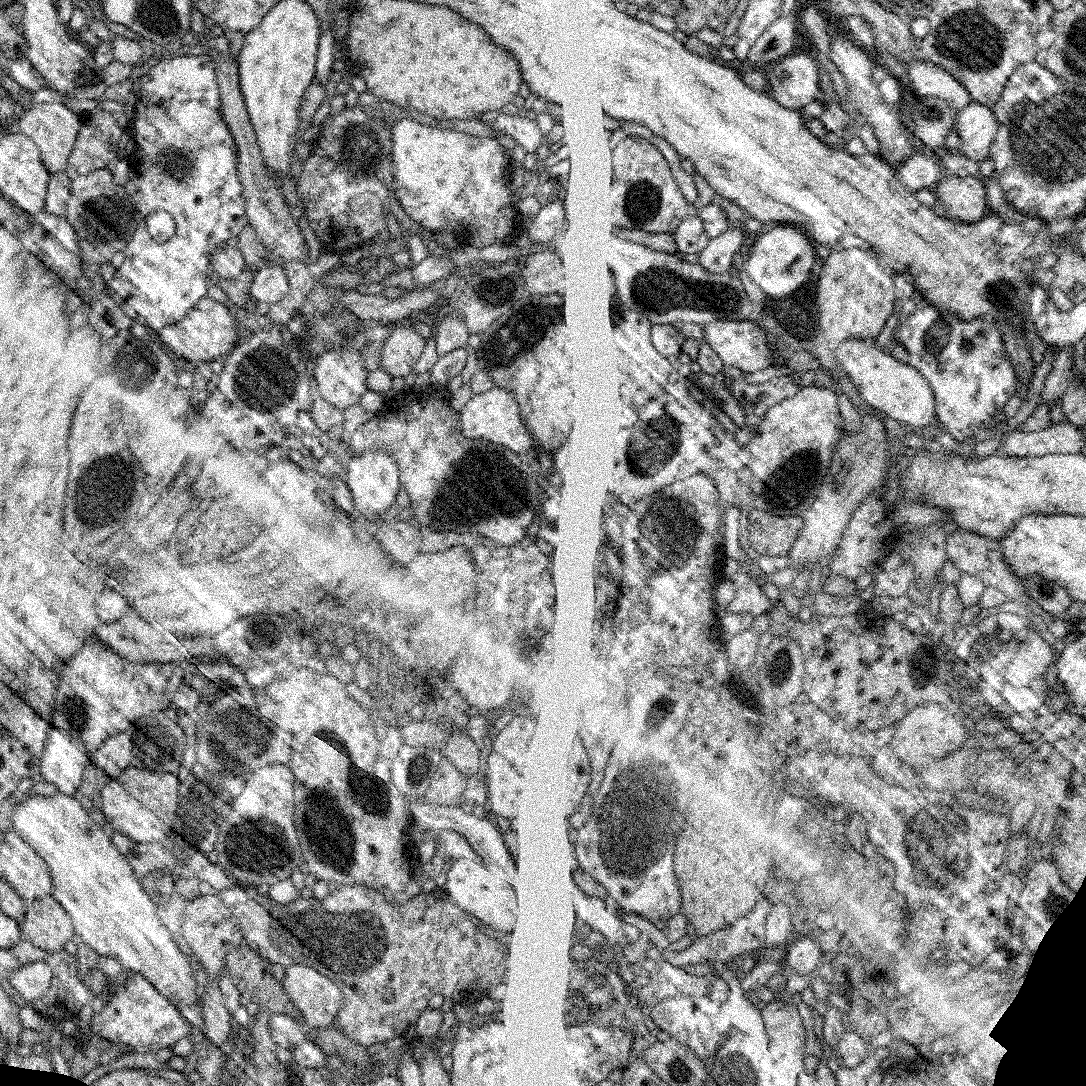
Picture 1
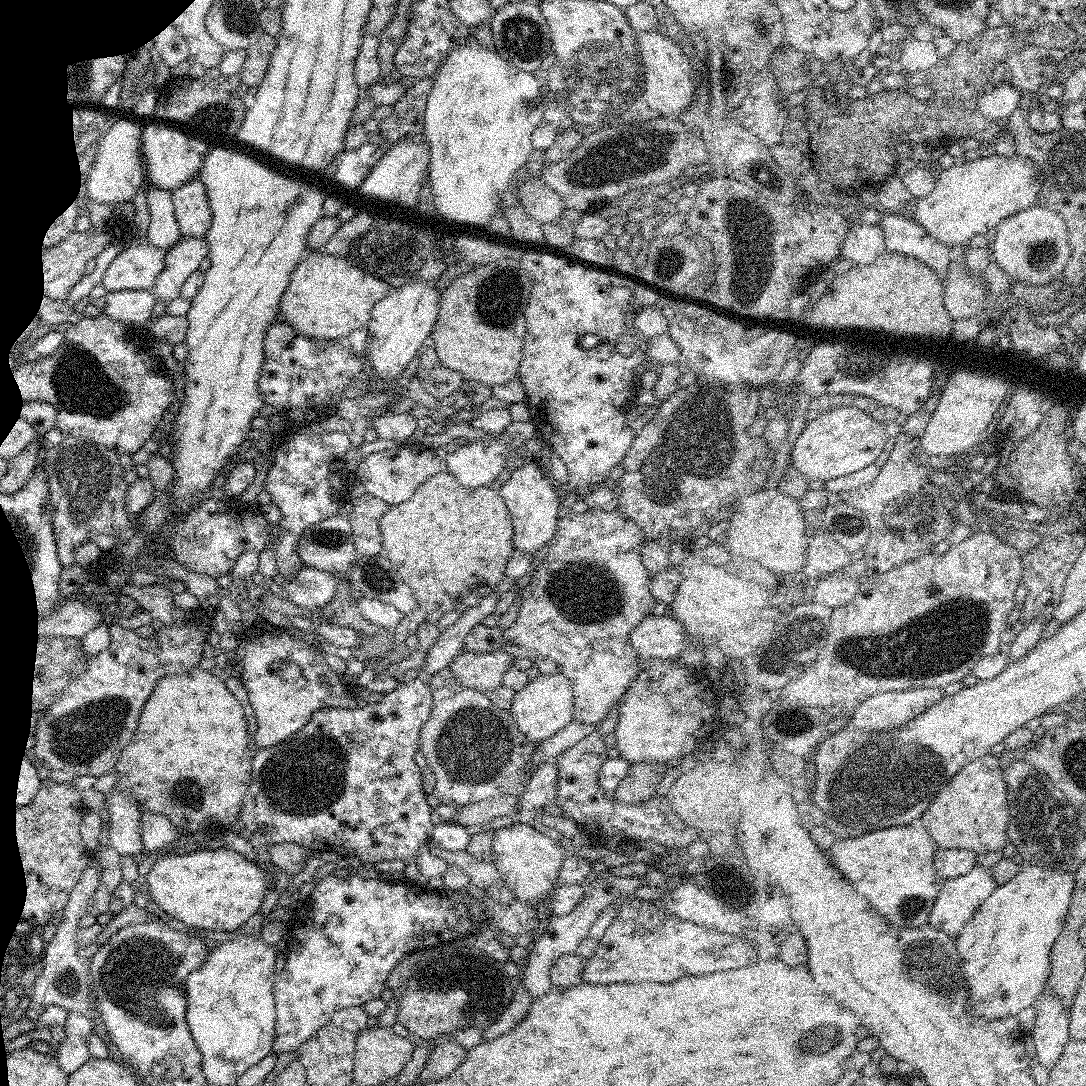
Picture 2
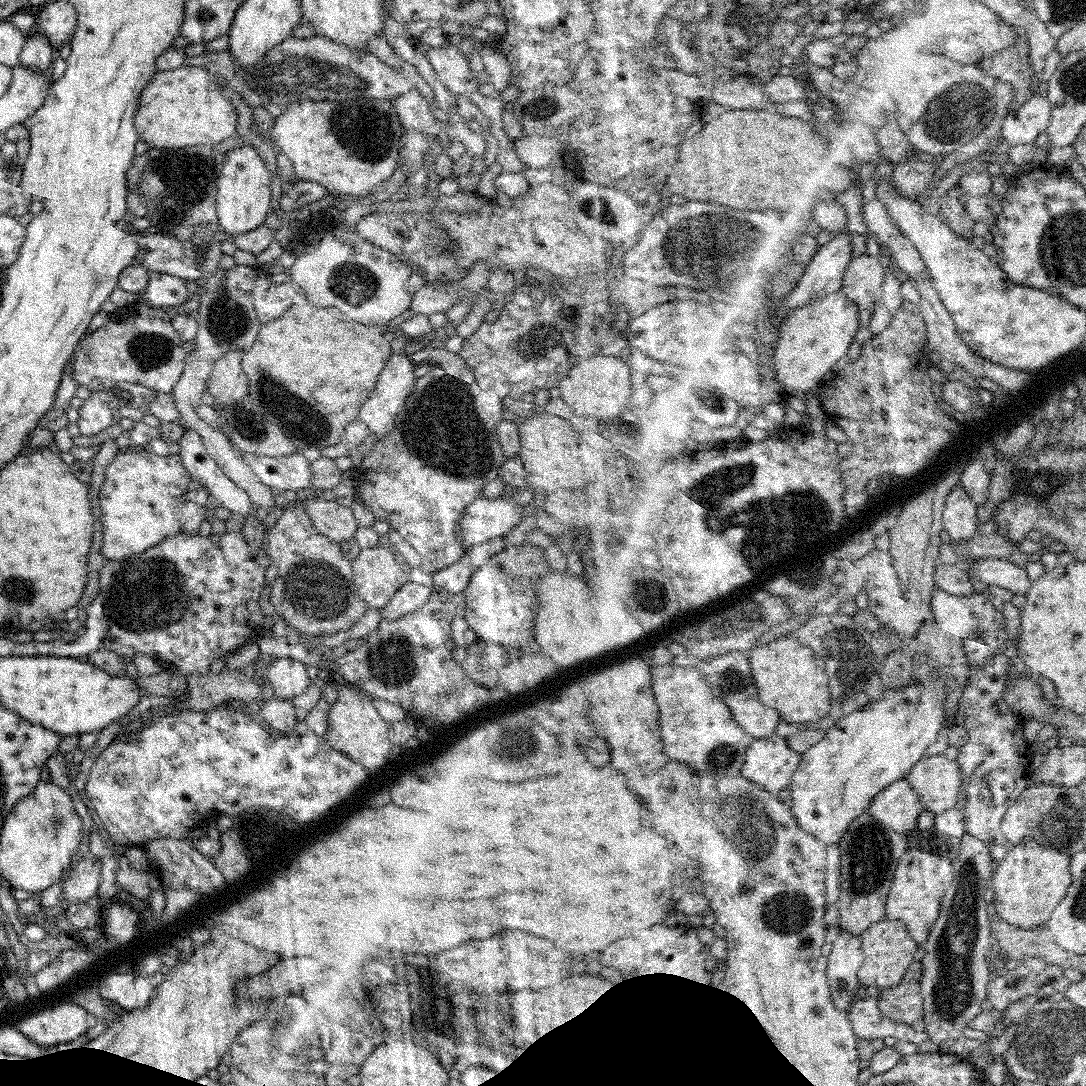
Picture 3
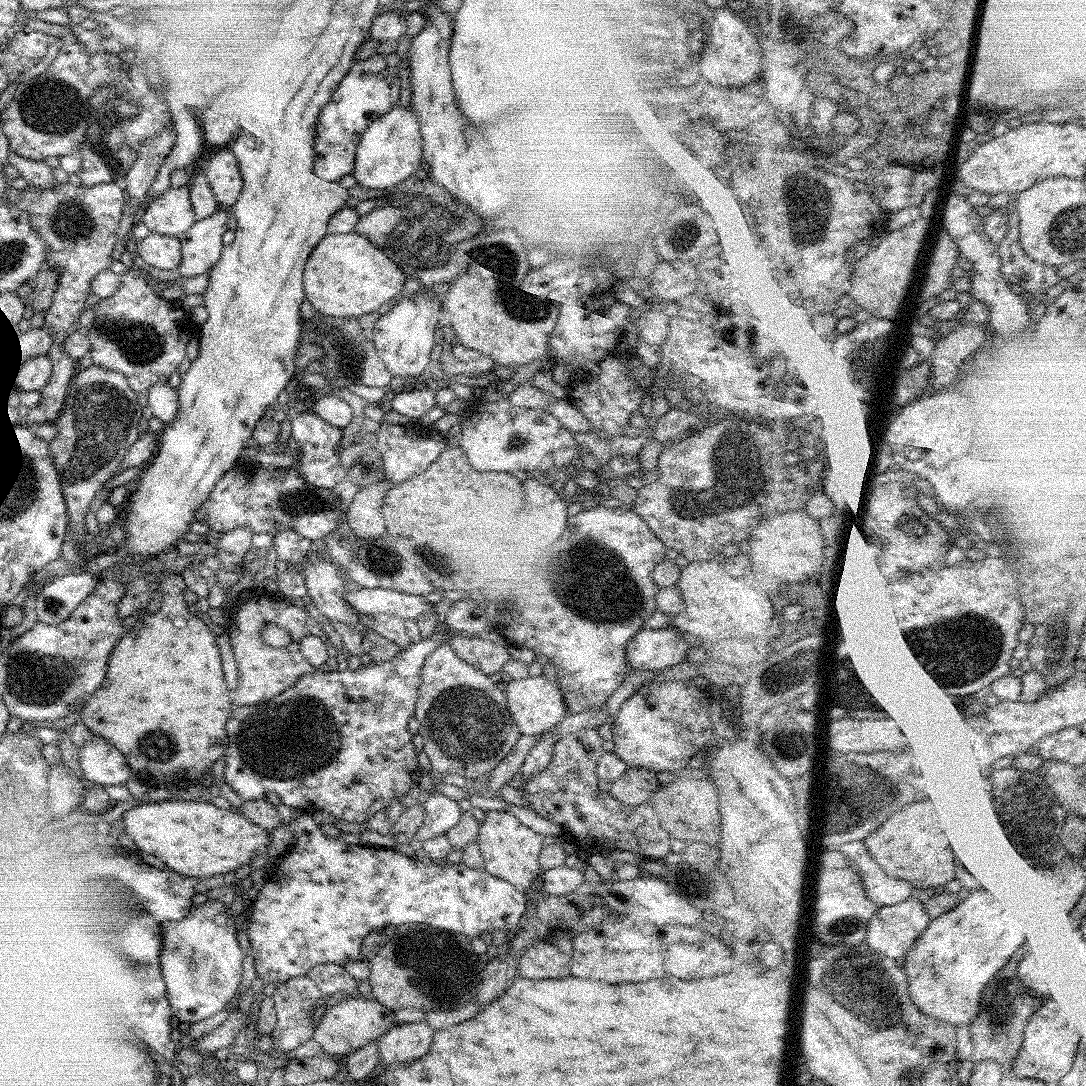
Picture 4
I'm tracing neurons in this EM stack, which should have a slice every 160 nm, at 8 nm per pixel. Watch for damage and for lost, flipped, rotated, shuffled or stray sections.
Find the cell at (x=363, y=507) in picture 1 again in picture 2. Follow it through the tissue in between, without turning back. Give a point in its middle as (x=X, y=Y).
(x=661, y=636)

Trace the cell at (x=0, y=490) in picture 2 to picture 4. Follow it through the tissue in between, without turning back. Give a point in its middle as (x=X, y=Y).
(x=145, y=336)

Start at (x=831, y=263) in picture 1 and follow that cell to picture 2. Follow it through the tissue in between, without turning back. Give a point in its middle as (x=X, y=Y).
(x=326, y=299)

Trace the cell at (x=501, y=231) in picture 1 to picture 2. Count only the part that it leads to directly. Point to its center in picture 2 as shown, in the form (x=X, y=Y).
(x=282, y=709)

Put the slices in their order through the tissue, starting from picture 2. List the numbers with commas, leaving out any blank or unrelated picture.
2, 4, 3, 1

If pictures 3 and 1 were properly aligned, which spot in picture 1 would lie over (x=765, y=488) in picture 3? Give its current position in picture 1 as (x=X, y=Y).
(x=367, y=822)

